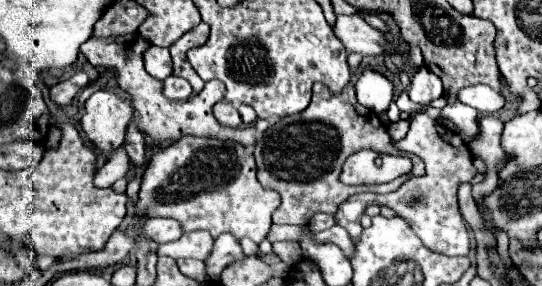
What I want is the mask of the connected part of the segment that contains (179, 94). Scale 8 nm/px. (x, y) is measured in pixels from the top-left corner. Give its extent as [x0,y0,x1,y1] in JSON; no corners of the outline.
[162,76,192,100]

